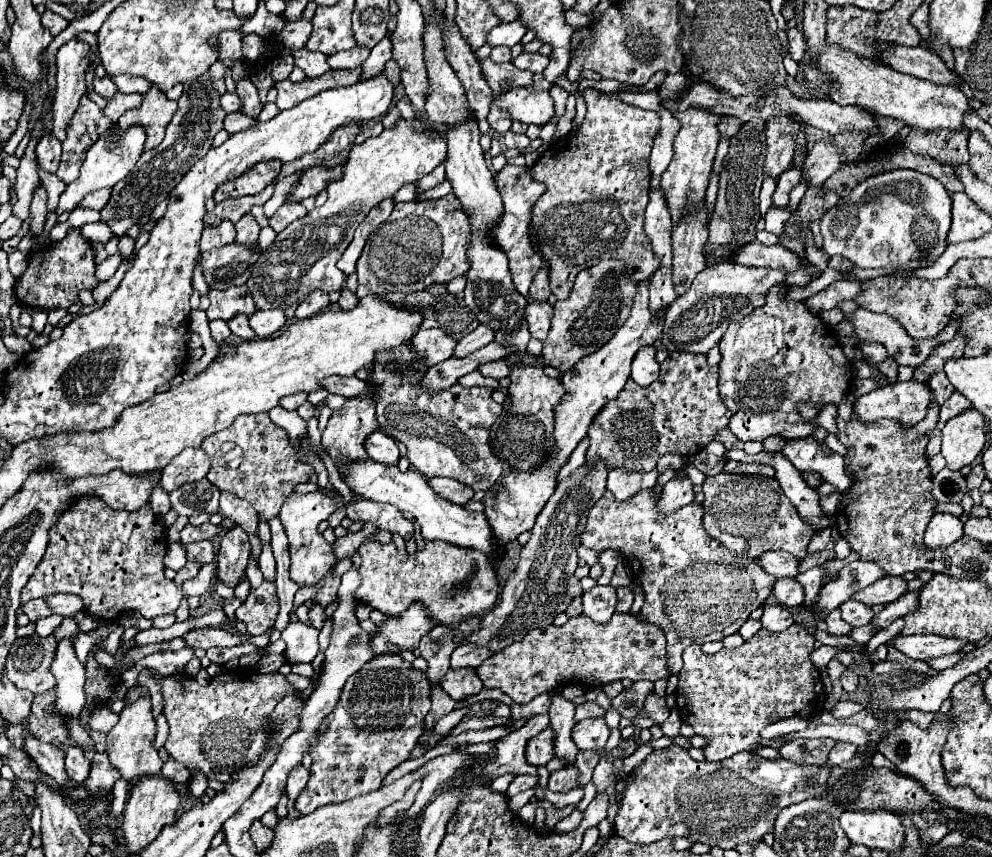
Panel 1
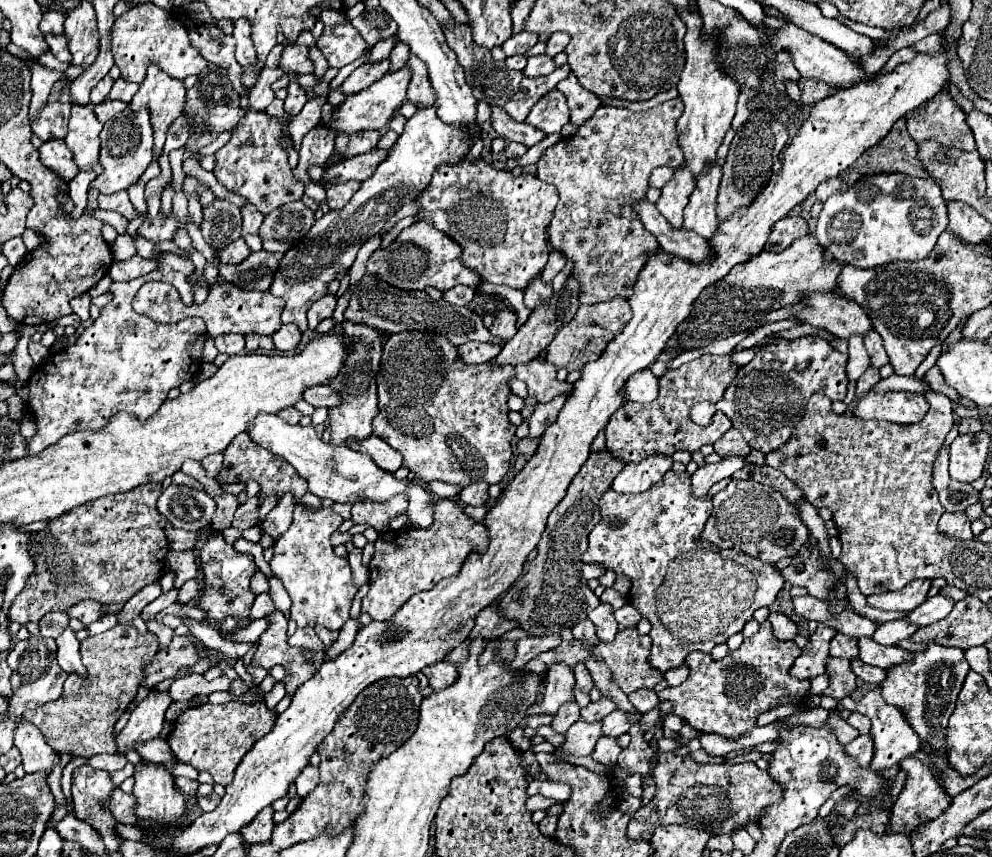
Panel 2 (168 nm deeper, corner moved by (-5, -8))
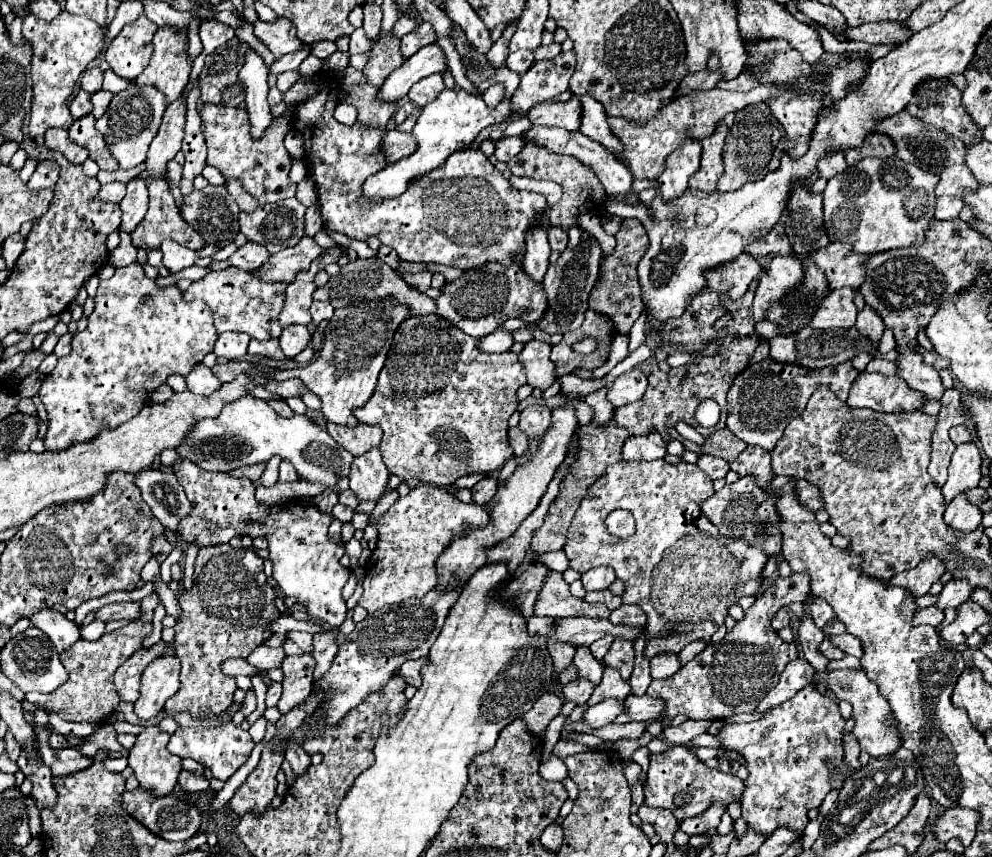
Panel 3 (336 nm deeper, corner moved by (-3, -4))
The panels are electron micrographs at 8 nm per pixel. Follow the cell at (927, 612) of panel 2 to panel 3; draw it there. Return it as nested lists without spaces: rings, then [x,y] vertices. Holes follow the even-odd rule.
[[[953,579],[953,581],[949,581],[947,585],[943,585],[943,589],[941,589],[941,593],[937,595],[937,603],[935,603],[935,607],[939,607],[941,611],[945,611],[947,607],[959,607],[963,601],[967,601],[969,599],[969,593],[973,591],[973,587],[967,583],[967,581],[963,581],[963,579]]]

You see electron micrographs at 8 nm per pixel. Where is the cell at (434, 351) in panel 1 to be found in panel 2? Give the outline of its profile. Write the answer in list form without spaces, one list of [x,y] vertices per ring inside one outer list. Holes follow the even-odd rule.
[[[465,343],[459,347],[459,357],[465,359],[467,363],[489,363],[491,359],[495,359],[495,355],[499,355],[501,345],[493,345],[493,343]]]

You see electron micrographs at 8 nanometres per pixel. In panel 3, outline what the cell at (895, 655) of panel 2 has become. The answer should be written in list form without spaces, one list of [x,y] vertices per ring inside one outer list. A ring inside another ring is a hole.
[[[843,633],[843,635],[837,635],[837,637],[829,637],[839,649],[843,649],[847,655],[855,655],[857,659],[861,659],[861,641],[855,639],[855,635],[849,635],[849,633]]]

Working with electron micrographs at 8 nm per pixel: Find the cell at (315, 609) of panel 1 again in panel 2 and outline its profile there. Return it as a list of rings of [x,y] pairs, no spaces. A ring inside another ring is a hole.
[[[315,625],[313,629],[315,629],[317,637],[321,639],[321,643],[325,645],[325,649],[329,649],[337,641],[337,631],[327,631],[325,627],[319,627],[319,625]]]

